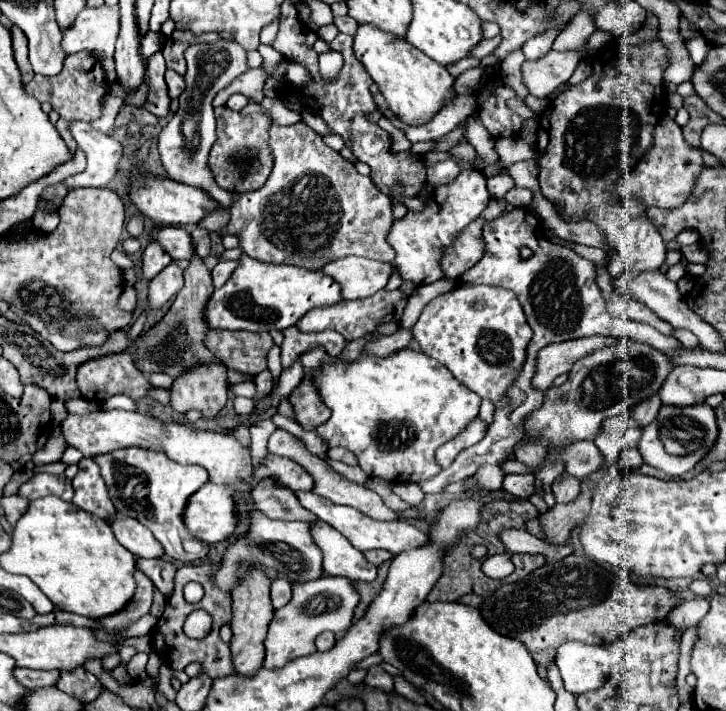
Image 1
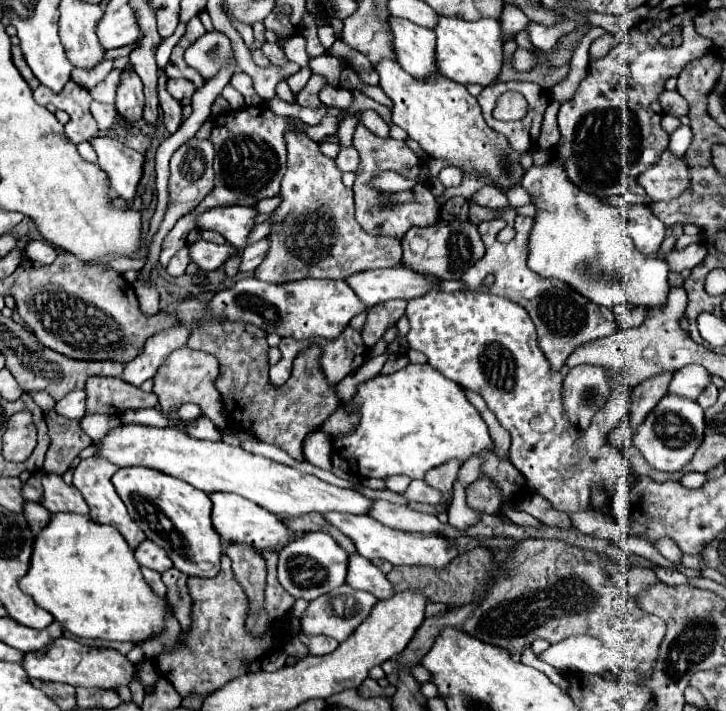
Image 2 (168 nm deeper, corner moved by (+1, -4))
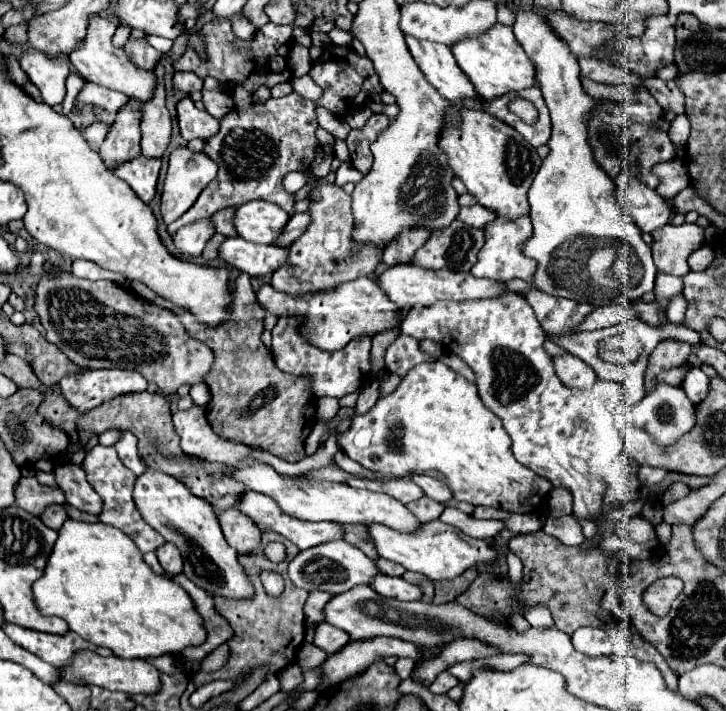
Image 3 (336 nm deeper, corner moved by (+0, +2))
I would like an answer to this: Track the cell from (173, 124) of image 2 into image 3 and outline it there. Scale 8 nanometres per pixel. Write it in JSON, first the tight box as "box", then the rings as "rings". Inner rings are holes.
{"box":[178,98,220,140],"rings":[[[184,98],[178,104],[178,124],[184,140],[208,140],[216,130],[220,130],[220,122],[208,112],[198,110],[190,98]]]}

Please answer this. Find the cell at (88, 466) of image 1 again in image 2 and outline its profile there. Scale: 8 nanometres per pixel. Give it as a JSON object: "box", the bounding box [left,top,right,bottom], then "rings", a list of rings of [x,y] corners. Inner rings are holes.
{"box":[73,458,145,548],"rings":[[[85,458],[79,462],[79,466],[73,472],[73,484],[77,486],[77,490],[83,494],[85,502],[89,504],[89,514],[95,522],[99,524],[109,524],[113,528],[117,528],[121,532],[121,536],[127,540],[127,544],[131,548],[137,548],[139,542],[145,540],[145,534],[133,524],[131,516],[127,514],[127,508],[123,504],[123,500],[119,498],[119,494],[115,492],[113,484],[111,484],[111,476],[119,470],[119,466],[111,464],[109,460],[103,458]]]}

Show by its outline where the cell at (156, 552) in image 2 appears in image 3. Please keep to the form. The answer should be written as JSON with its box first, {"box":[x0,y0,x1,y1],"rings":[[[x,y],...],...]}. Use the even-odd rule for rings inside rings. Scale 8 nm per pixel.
{"box":[156,544,182,576],"rings":[[[164,544],[162,548],[156,550],[156,554],[168,576],[176,576],[182,572],[182,556],[180,556],[180,550],[174,548],[174,544]]]}

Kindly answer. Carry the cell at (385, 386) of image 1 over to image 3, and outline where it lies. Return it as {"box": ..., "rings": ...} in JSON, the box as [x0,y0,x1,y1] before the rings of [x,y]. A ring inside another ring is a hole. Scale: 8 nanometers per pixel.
{"box":[340,360,554,514],"rings":[[[440,360],[418,364],[402,378],[396,392],[380,398],[366,414],[354,416],[352,428],[340,438],[340,448],[360,466],[390,478],[406,478],[412,472],[422,474],[434,470],[442,476],[444,484],[448,484],[454,500],[464,500],[472,506],[492,506],[514,514],[536,512],[542,506],[542,498],[546,498],[554,488],[548,480],[516,462],[502,420],[482,404],[472,382],[450,370]]]}

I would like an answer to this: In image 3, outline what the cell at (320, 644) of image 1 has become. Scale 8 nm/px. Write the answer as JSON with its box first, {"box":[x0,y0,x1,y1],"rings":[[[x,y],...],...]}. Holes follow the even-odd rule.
{"box":[314,622,350,656],"rings":[[[328,622],[318,624],[316,636],[314,636],[314,644],[320,646],[328,656],[342,650],[348,644],[348,640],[350,640],[350,636],[344,630],[340,630],[340,628],[336,628],[336,626],[328,624]]]}

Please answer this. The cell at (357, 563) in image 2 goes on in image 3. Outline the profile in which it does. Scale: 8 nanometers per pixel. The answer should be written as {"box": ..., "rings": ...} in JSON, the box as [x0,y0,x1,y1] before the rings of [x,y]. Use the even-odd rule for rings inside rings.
{"box":[372,574,422,600],"rings":[[[378,574],[372,582],[372,588],[384,596],[384,598],[396,598],[396,600],[420,600],[422,598],[422,588],[416,586],[416,584],[410,584],[402,578],[392,578],[392,576],[384,576],[384,574]]]}

